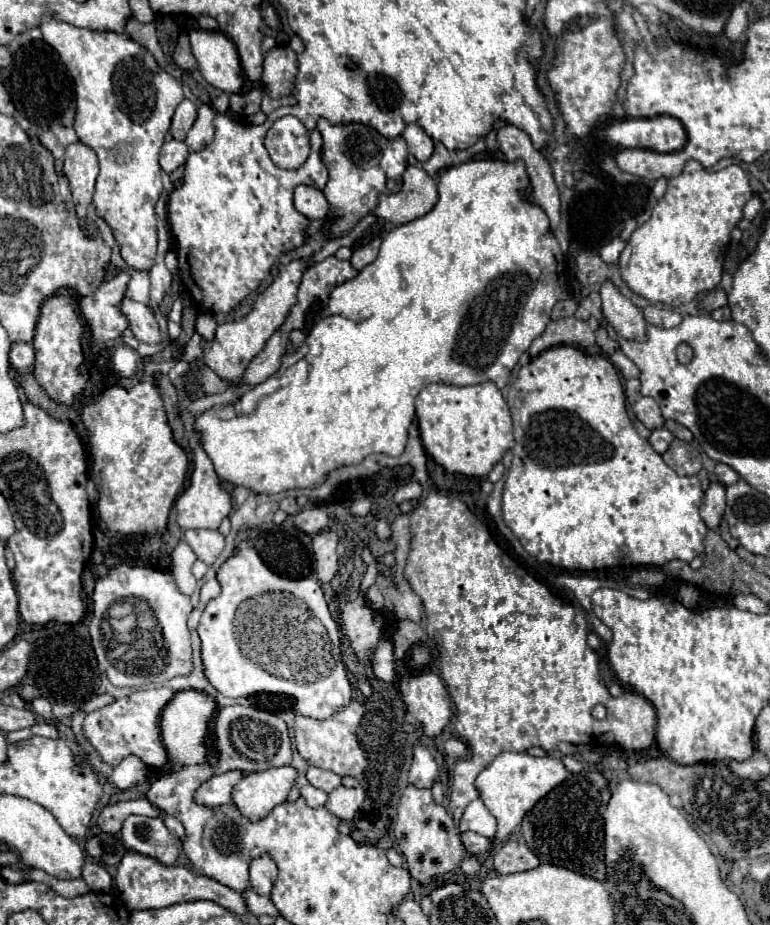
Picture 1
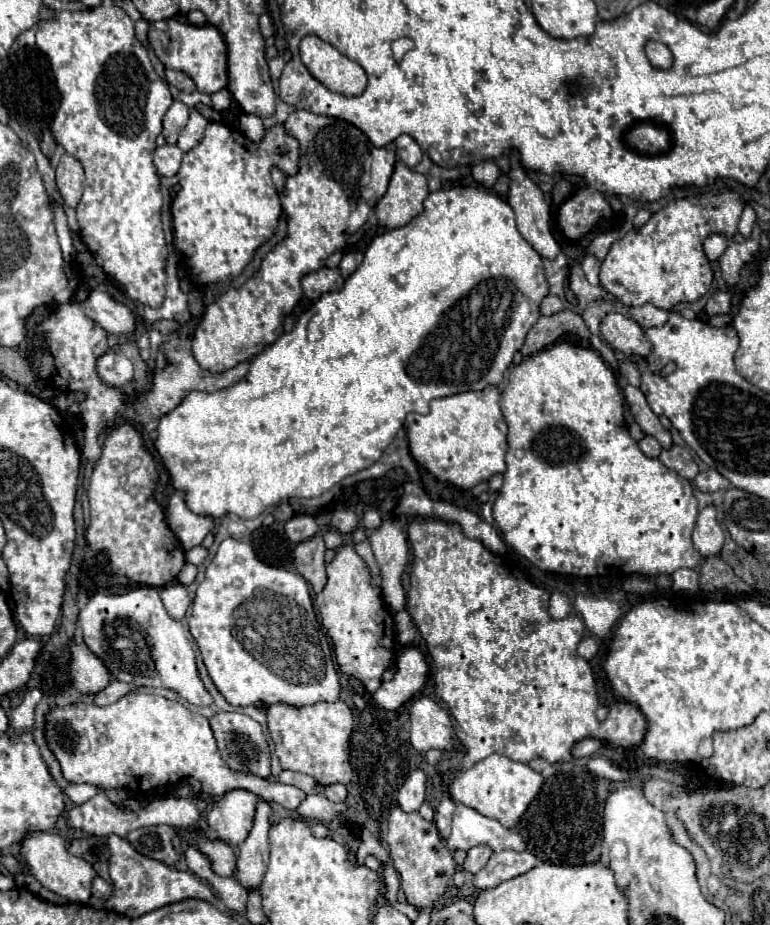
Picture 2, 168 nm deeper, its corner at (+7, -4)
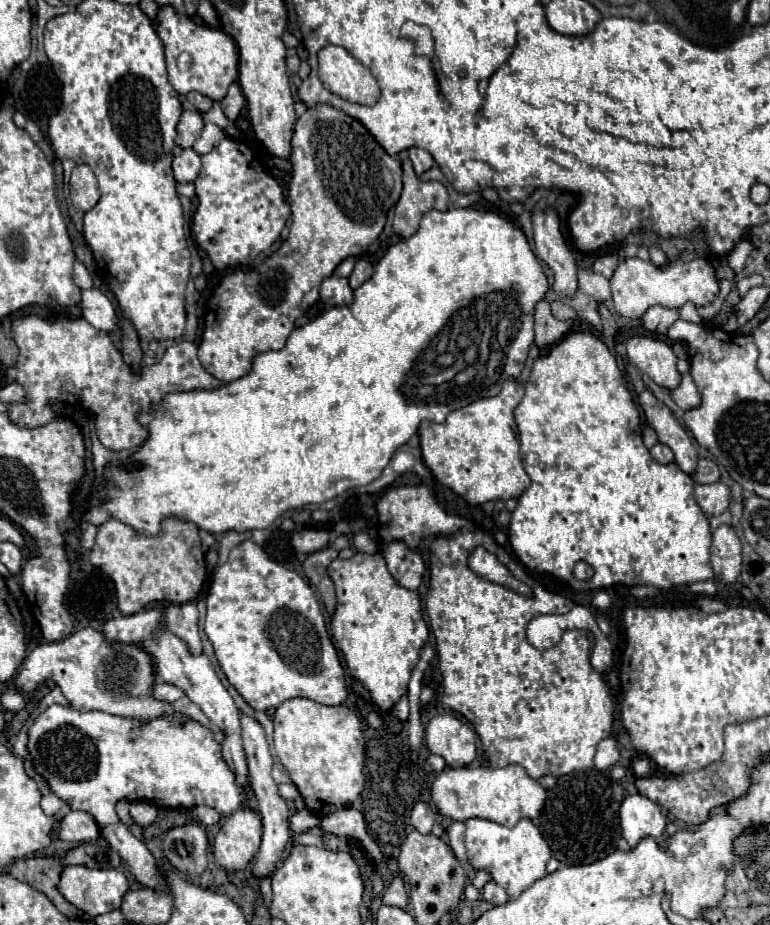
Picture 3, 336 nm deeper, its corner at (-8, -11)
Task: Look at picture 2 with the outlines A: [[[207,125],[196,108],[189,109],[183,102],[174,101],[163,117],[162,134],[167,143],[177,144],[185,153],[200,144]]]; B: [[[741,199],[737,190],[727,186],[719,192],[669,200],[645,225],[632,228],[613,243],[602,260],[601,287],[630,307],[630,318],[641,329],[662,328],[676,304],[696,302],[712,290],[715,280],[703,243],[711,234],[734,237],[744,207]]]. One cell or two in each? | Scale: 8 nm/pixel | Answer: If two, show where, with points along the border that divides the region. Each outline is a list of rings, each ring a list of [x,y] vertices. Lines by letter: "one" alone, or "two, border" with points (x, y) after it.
A: two, border (190, 109), (186, 124), (178, 133), (176, 143)
B: two, border (630, 307), (650, 302), (657, 307), (669, 311)

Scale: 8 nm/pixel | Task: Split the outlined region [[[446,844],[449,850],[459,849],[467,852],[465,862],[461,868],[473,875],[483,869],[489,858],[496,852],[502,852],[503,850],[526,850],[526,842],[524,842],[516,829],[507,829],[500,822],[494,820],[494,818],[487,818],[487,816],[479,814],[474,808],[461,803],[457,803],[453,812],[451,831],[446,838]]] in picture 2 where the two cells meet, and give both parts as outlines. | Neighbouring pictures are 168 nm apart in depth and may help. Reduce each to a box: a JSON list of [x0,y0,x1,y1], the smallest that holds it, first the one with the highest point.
[[446,803,526,853],[462,845,493,875]]

